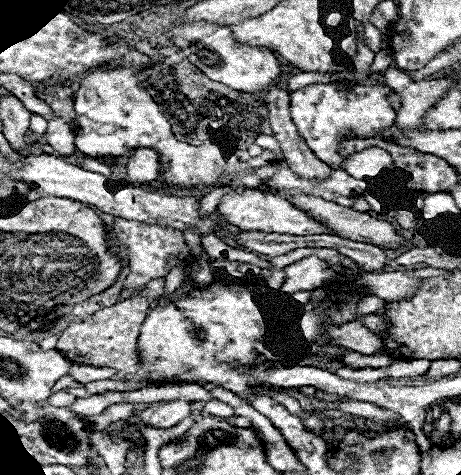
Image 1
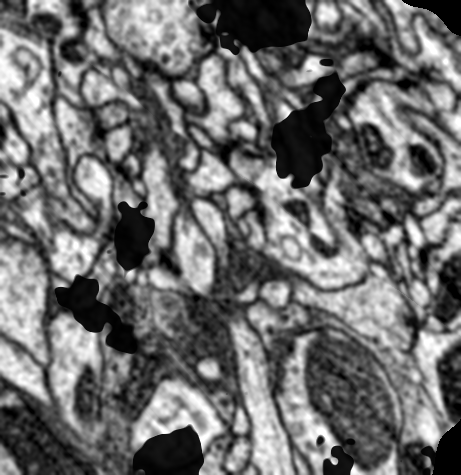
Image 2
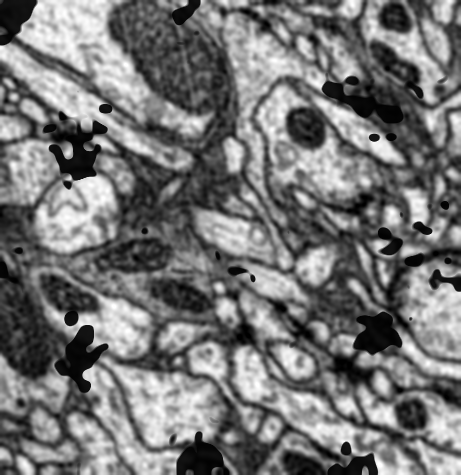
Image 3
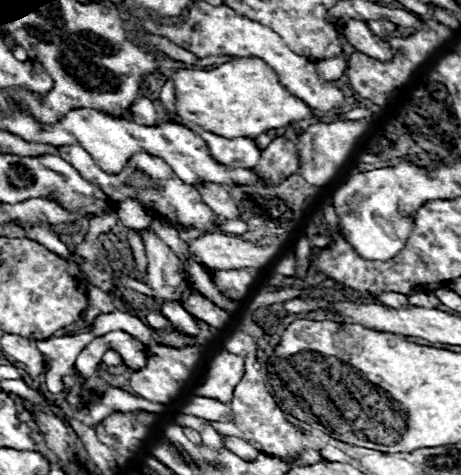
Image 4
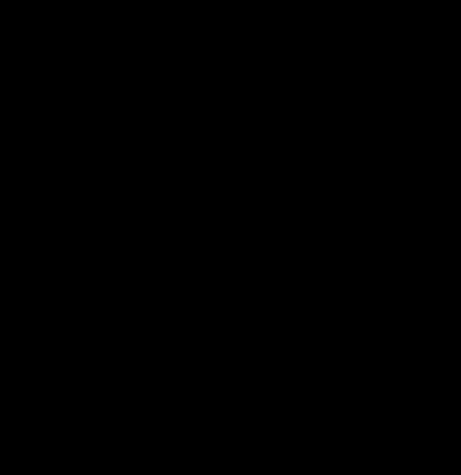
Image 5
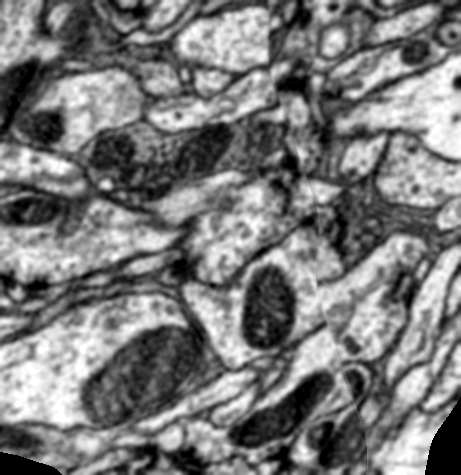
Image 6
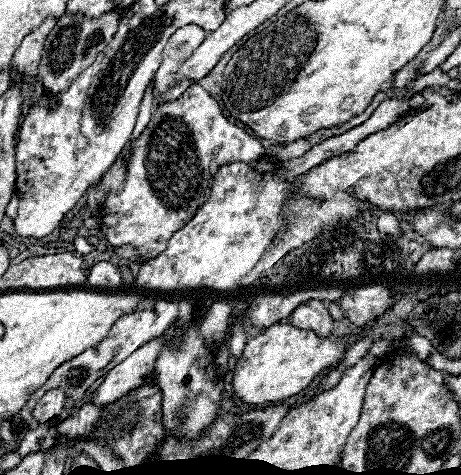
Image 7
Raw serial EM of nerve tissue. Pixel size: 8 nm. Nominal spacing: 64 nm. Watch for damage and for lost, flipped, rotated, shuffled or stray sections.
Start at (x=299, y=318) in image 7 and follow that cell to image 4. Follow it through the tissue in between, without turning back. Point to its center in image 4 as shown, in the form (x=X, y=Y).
(x=242, y=151)

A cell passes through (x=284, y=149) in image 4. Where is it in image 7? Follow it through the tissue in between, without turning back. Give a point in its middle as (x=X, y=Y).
(x=361, y=305)

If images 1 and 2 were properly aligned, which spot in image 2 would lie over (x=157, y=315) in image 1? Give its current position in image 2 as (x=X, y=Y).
(x=332, y=280)

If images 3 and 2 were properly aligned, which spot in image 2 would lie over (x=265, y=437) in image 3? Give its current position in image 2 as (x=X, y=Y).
(x=11, y=185)

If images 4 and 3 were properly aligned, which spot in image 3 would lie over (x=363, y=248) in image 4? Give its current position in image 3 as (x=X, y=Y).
(x=102, y=191)

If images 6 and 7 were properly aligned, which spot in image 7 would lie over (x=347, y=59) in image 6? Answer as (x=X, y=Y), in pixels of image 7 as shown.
(x=160, y=330)

